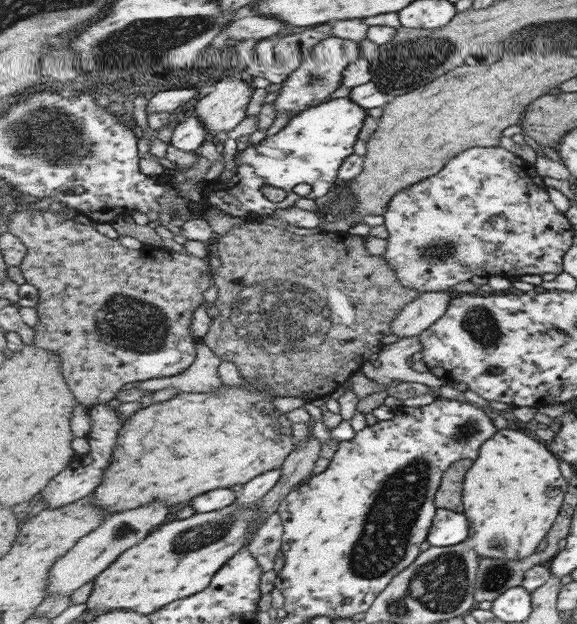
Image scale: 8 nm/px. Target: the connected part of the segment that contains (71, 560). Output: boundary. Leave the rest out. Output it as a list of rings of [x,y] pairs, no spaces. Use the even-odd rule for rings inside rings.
[[[153,502],[135,510],[113,514],[105,524],[101,524],[101,528],[97,528],[97,532],[91,532],[89,536],[85,536],[85,540],[78,542],[68,554],[57,560],[50,572],[48,596],[71,596],[77,588],[85,586],[89,580],[93,580],[103,570],[107,570],[125,550],[129,550],[131,546],[147,538],[151,534],[149,530],[155,530],[159,524],[165,522],[167,514],[169,514],[169,508],[165,502]]]

